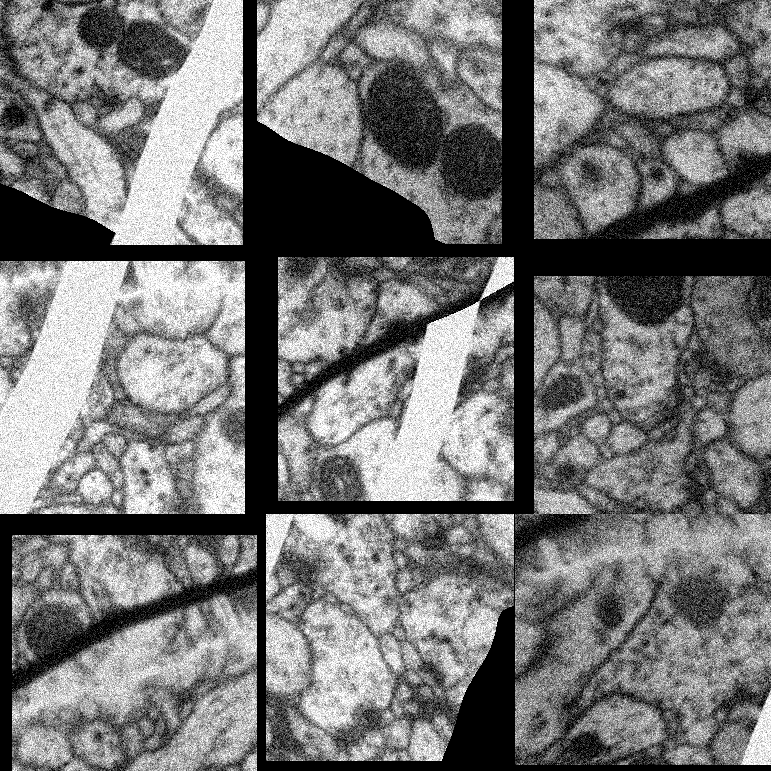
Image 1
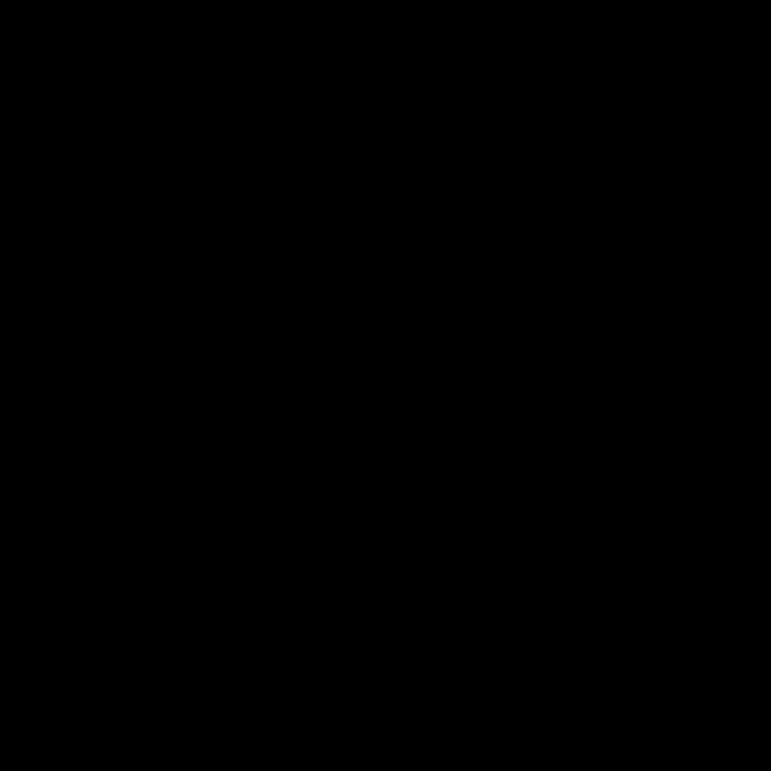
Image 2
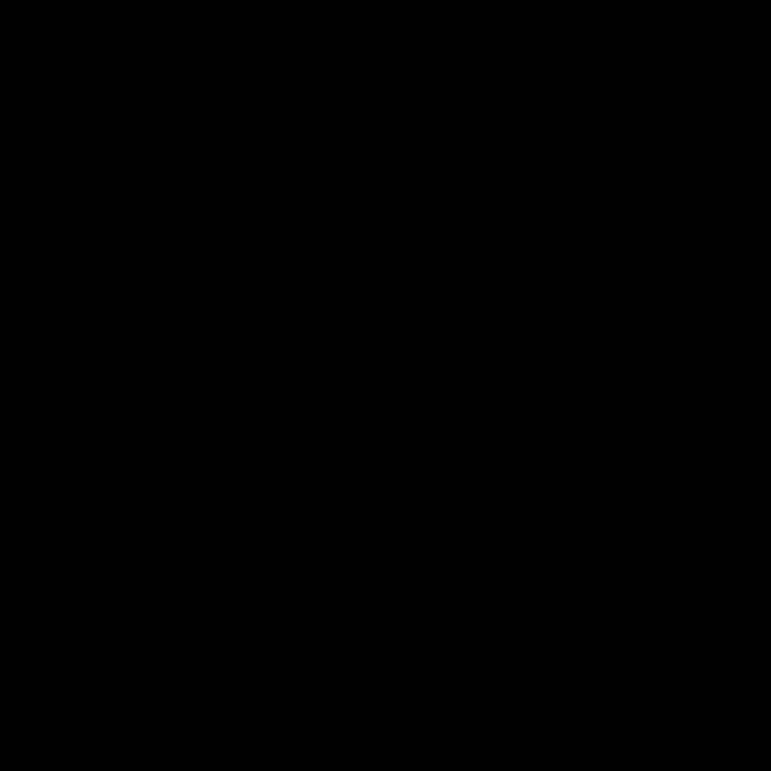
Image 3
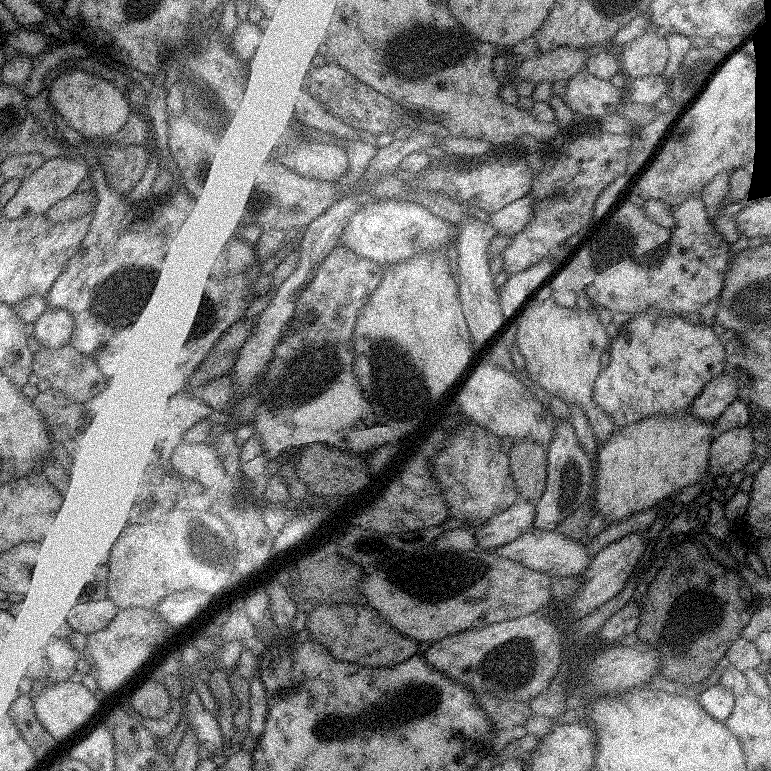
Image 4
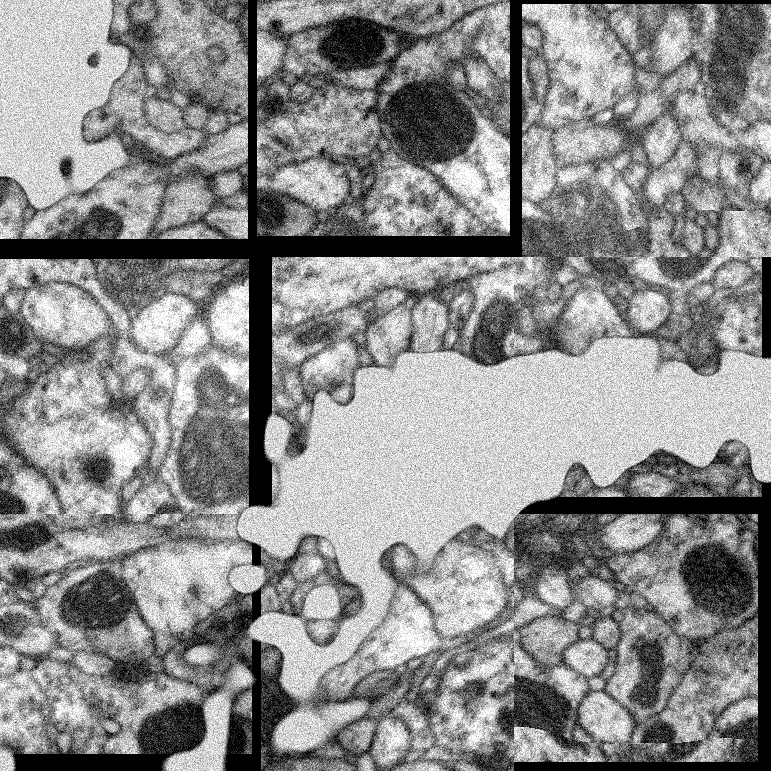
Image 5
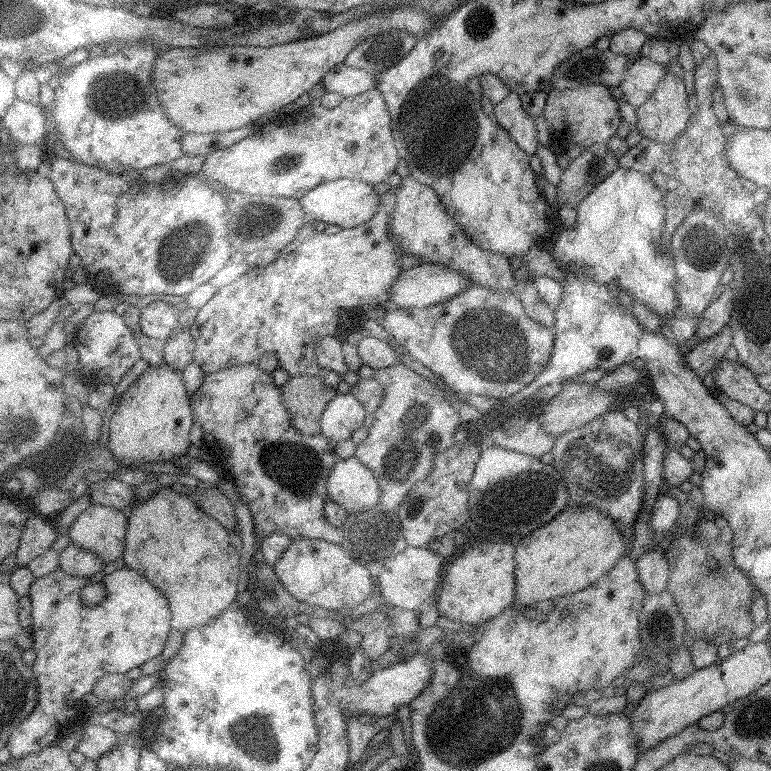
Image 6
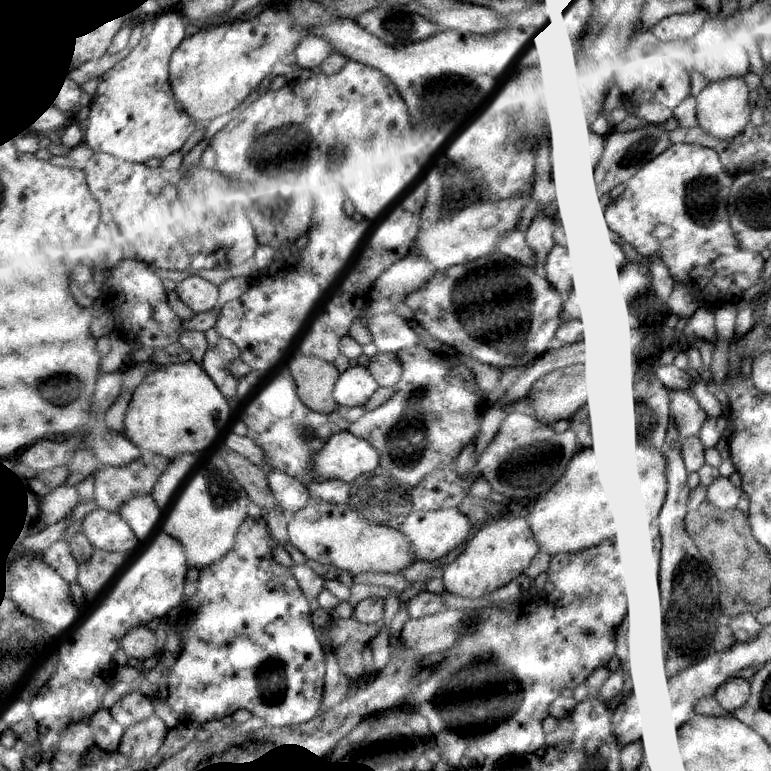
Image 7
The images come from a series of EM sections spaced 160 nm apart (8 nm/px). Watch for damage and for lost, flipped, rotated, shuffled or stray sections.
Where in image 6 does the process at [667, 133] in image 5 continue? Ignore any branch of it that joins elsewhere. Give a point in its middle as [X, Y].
[706, 354]

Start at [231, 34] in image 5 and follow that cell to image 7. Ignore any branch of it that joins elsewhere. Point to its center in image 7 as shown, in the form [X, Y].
[743, 572]

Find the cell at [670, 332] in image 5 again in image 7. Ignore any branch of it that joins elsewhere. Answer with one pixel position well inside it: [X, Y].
[216, 366]

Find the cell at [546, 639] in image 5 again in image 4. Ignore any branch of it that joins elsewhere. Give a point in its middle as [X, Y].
[332, 471]

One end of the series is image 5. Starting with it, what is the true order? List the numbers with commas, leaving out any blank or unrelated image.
5, 6, 7, 1, 4

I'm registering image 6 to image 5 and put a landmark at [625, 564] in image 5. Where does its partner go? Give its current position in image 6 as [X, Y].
[391, 321]

